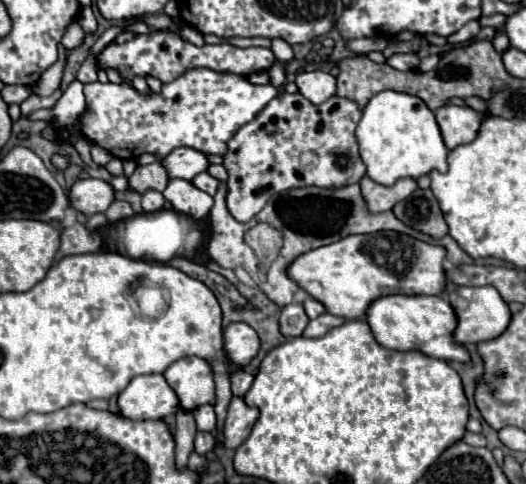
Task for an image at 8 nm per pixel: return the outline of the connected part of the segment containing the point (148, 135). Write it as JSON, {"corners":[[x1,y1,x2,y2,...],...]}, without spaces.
{"corners":[[192,69,176,81,162,85,160,95,142,95,130,83,104,85,100,81,84,85,84,93,90,107,90,113,82,119,82,131,86,139,108,149,118,159,136,159,142,153,156,153,158,157,166,157,176,147,192,147,202,153,222,155,226,151,226,141,242,125,252,121,264,109,264,105,278,95,278,89,274,85,252,85,246,77,230,73,218,73,212,69]]}

